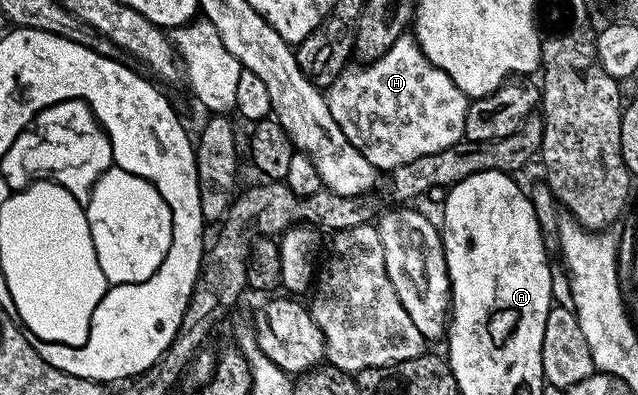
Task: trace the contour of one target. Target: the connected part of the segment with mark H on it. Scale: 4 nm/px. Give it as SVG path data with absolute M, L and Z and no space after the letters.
M405 33L386 49L377 59L371 60L365 71L352 71L345 69L331 87L327 88L326 98L332 106L334 121L346 133L346 141L354 145L381 172L391 172L393 168L406 165L415 158L426 157L438 153L442 149L450 149L454 144L464 139L464 126L466 113L470 102L468 96L454 85L448 72L435 67L428 60L427 50L422 46L421 40L415 34Z

